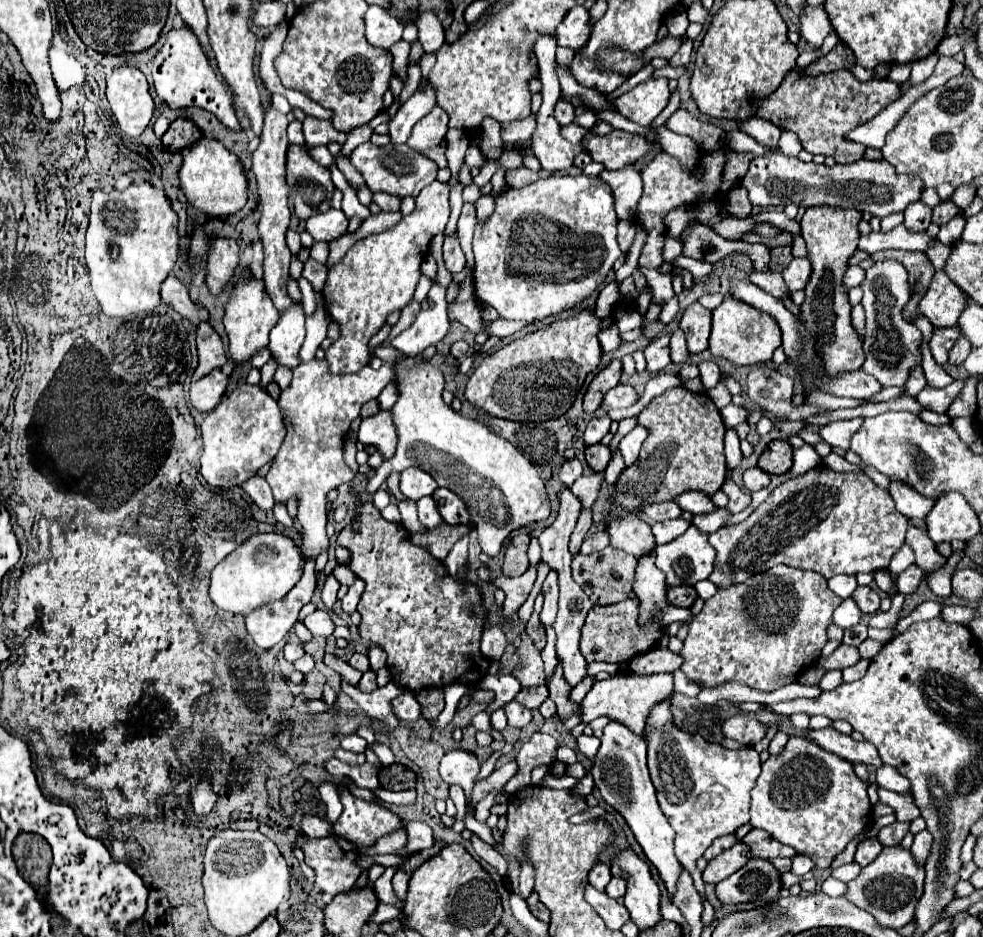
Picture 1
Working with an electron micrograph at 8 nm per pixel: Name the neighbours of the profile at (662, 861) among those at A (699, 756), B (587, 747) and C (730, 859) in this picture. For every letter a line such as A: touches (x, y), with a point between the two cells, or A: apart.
A: touches (660, 806)
B: touches (598, 749)
C: apart

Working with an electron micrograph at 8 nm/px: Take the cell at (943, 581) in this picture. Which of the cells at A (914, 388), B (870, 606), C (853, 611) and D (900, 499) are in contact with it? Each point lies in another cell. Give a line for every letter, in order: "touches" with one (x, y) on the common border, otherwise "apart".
A: apart
B: apart
C: apart
D: apart

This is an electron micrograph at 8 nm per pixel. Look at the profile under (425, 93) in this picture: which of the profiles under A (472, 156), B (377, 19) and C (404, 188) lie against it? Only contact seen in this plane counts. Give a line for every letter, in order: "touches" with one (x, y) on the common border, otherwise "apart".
A: apart
B: apart
C: touches (397, 143)

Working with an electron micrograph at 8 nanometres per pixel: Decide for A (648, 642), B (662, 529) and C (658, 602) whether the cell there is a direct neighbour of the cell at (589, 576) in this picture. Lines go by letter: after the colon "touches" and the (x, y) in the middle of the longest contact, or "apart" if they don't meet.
A: touches (613, 603)
B: apart
C: touches (635, 578)

